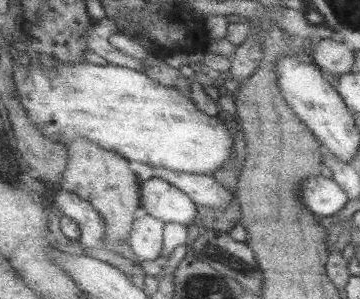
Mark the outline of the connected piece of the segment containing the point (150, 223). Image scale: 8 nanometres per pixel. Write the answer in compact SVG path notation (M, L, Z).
M146 214L135 220L129 244L135 260L158 260L164 248L164 221Z

